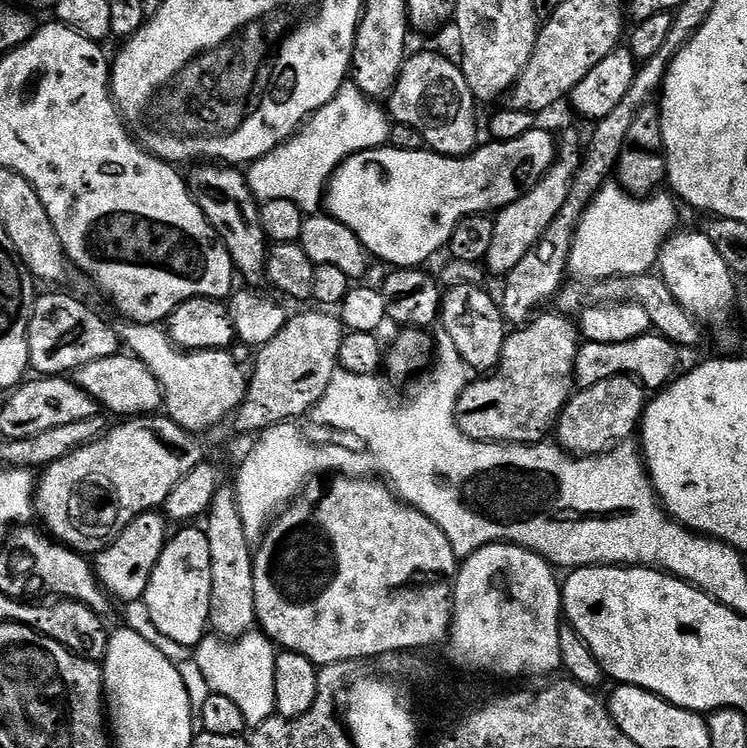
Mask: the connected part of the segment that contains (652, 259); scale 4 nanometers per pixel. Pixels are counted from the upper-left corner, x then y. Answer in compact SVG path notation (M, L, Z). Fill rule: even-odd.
M619 183L605 184L577 224L567 275L576 282L613 280L616 276L649 275L657 267L661 246L678 228L677 201L671 195L660 195L637 198L620 187Z

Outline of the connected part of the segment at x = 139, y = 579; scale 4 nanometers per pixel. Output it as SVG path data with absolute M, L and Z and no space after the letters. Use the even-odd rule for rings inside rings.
M159 511L143 512L121 530L120 535L94 556L96 580L104 587L113 601L121 600L124 604L132 604L143 597L146 586L150 582L150 574L158 562L166 543L164 536L166 520Z

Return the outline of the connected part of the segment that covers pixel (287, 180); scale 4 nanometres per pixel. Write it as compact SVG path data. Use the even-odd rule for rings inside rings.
M345 82L326 106L308 117L292 139L285 140L261 160L247 165L246 179L250 190L257 201L285 200L294 202L306 214L315 213L319 209L316 207L319 204L321 207L325 199L328 181L336 167L354 154L385 147L391 129L389 113L359 86Z

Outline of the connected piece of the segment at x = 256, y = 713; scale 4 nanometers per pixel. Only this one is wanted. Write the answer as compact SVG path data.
M259 630L247 632L235 640L205 635L194 649L198 669L217 696L230 698L238 710L242 710L245 725L255 726L266 722L276 711L274 702L274 662L278 655L271 640Z

